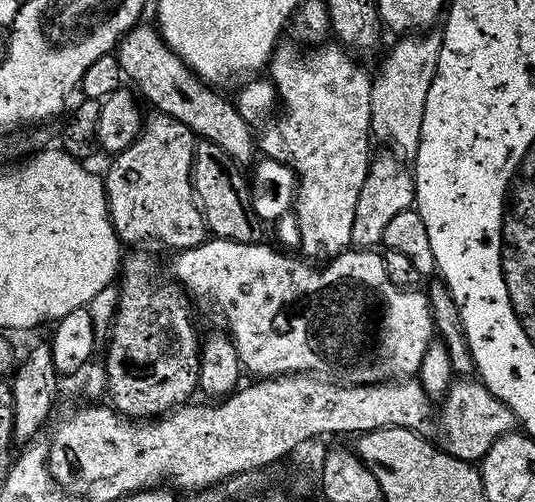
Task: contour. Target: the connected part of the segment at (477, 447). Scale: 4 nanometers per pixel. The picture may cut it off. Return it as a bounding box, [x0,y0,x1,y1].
[441,378,516,464]

